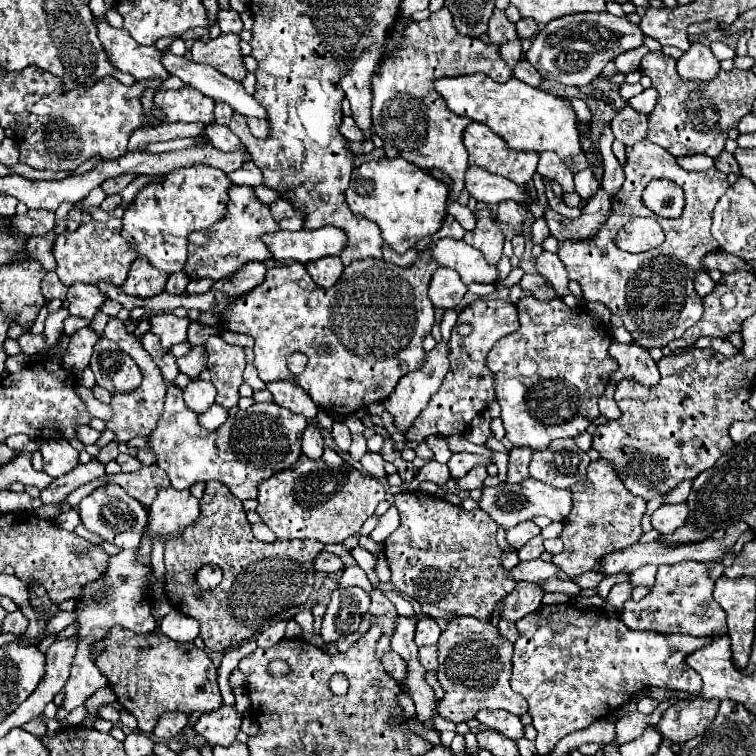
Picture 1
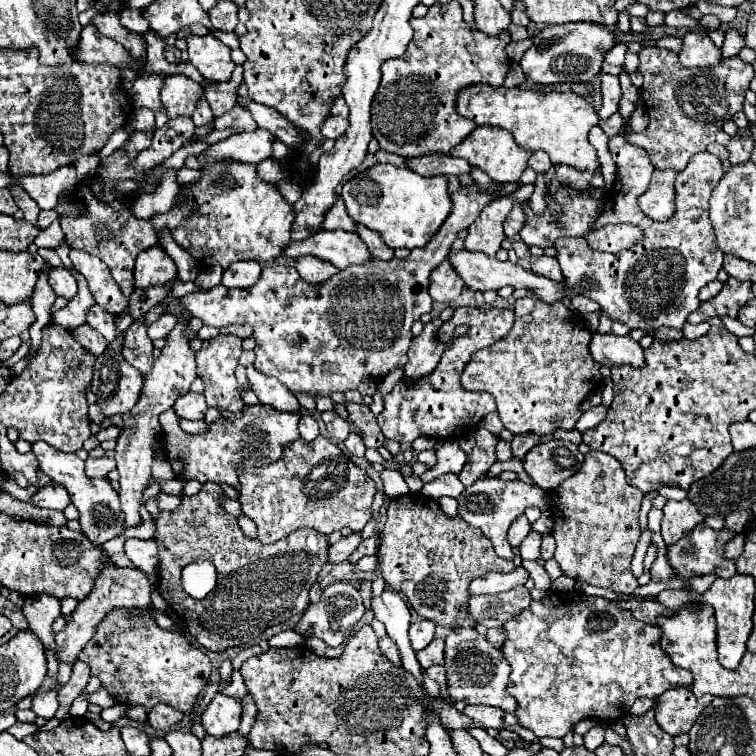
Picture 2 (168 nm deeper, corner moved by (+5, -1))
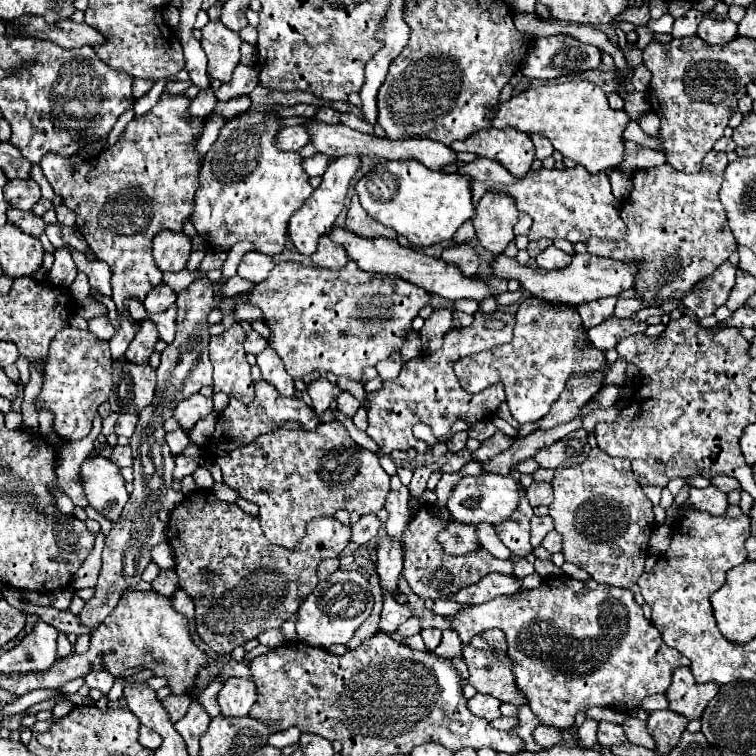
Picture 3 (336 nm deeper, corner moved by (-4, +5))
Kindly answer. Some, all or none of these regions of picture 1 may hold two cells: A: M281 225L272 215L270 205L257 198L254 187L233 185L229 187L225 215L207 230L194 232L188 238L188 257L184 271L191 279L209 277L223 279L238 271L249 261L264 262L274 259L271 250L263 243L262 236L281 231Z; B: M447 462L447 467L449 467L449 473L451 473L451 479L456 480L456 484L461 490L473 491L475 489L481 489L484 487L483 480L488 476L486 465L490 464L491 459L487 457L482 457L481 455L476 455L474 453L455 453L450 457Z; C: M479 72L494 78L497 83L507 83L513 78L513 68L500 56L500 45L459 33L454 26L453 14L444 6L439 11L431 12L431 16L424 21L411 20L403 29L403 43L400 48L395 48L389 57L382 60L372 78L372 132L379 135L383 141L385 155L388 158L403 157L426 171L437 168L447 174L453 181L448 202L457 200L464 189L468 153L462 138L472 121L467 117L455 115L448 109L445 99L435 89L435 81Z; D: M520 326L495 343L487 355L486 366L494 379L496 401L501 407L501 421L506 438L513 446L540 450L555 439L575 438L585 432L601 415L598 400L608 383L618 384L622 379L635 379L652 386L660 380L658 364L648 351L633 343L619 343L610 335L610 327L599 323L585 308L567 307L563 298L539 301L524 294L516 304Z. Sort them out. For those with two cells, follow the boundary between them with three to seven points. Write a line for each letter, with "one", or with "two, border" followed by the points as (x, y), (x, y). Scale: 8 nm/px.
A: one
B: two, border (485, 465), (482, 463), (476, 464), (465, 474), (455, 479)
C: one
D: two, border (613, 339), (608, 346), (608, 353), (617, 363), (617, 368), (610, 375), (610, 381)

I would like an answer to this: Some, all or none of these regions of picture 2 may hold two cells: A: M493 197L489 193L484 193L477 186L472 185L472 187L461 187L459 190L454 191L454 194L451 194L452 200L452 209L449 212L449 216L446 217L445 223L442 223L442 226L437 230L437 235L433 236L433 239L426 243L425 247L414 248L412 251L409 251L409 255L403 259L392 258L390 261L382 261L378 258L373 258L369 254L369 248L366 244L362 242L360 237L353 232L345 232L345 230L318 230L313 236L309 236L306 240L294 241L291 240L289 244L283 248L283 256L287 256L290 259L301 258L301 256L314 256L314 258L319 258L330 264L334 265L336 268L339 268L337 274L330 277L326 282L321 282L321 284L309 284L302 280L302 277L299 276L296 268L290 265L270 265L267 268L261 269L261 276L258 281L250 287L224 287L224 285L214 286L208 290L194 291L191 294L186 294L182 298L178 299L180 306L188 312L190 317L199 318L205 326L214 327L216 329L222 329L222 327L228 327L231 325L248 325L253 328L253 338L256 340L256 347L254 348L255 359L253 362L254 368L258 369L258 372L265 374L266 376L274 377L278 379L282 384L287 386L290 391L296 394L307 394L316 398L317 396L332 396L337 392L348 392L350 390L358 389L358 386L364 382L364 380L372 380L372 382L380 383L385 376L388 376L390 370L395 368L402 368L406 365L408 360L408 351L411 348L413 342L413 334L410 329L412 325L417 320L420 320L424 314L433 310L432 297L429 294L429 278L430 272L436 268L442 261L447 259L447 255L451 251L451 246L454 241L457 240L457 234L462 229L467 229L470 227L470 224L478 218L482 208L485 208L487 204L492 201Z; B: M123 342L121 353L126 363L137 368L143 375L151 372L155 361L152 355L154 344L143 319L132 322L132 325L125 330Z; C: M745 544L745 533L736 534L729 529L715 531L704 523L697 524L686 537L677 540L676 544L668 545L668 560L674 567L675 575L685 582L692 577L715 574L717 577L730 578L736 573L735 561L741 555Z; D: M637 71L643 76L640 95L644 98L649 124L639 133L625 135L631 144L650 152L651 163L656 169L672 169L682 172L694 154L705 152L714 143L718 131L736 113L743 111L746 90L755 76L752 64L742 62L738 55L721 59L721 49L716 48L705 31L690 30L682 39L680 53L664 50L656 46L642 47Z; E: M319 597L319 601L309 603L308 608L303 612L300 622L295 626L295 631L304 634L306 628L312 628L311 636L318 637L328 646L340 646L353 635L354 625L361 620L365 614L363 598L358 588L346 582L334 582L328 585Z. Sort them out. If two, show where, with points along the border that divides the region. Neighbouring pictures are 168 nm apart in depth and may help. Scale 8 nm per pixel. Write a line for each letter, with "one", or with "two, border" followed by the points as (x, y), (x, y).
A: two, border (372, 257), (362, 263), (352, 264), (339, 270)
B: one
C: two, border (734, 536), (724, 545), (724, 555), (734, 561)
D: two, border (678, 53), (678, 60), (688, 67), (714, 65), (721, 59)
E: one

